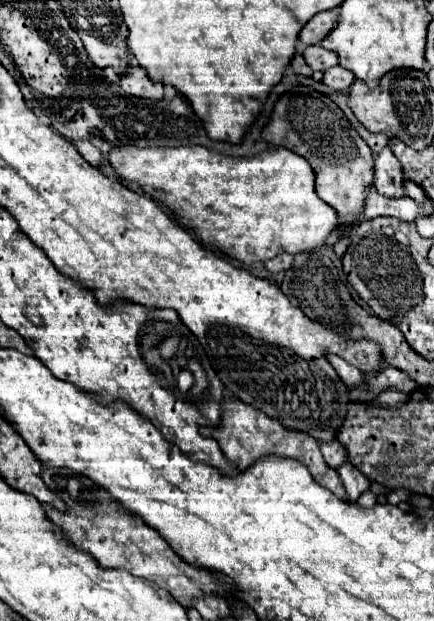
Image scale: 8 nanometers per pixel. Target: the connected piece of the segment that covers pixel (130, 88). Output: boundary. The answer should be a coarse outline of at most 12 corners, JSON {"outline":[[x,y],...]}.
{"outline":[[132,66],[120,78],[126,94],[162,100],[162,84],[152,82],[146,70]]}

